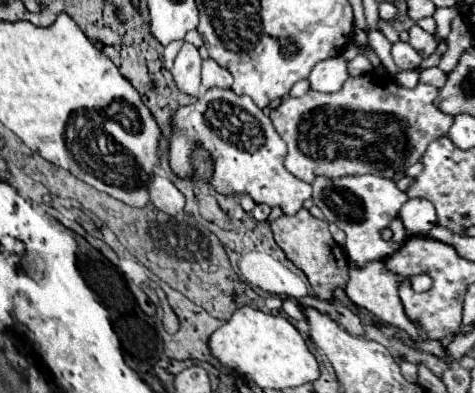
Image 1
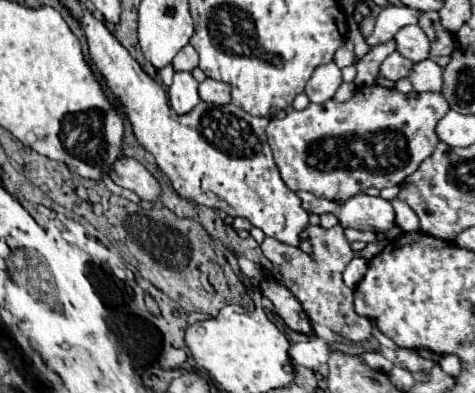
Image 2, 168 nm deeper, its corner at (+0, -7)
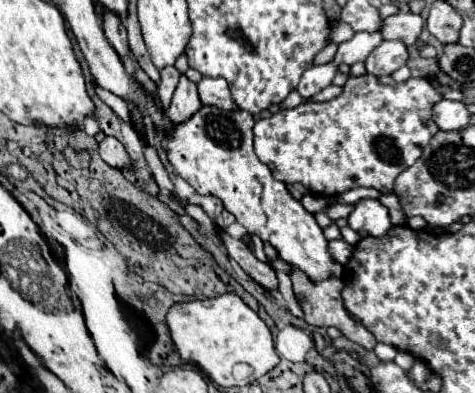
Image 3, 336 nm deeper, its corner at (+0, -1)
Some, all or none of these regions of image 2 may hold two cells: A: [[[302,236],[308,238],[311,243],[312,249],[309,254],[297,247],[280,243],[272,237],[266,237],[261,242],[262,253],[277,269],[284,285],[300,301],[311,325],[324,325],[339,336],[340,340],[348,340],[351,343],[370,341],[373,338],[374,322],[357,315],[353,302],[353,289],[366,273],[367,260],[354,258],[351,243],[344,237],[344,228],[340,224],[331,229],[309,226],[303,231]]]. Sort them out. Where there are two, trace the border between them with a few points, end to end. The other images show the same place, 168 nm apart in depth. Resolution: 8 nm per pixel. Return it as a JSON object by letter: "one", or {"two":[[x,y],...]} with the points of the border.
{"A":{"two":[[353,257],[345,266],[342,274],[343,282],[352,289]]}}

